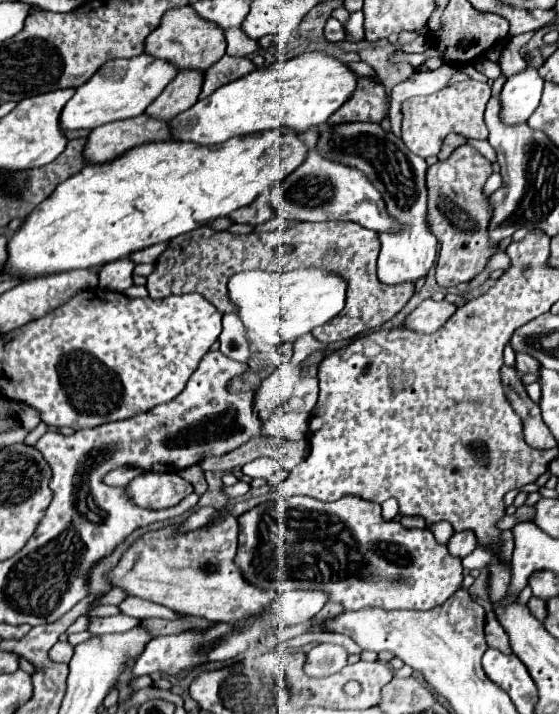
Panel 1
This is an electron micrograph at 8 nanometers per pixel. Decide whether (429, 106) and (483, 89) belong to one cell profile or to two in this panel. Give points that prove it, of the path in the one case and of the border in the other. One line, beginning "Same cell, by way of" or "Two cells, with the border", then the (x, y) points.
Same cell, by way of (456, 97)

